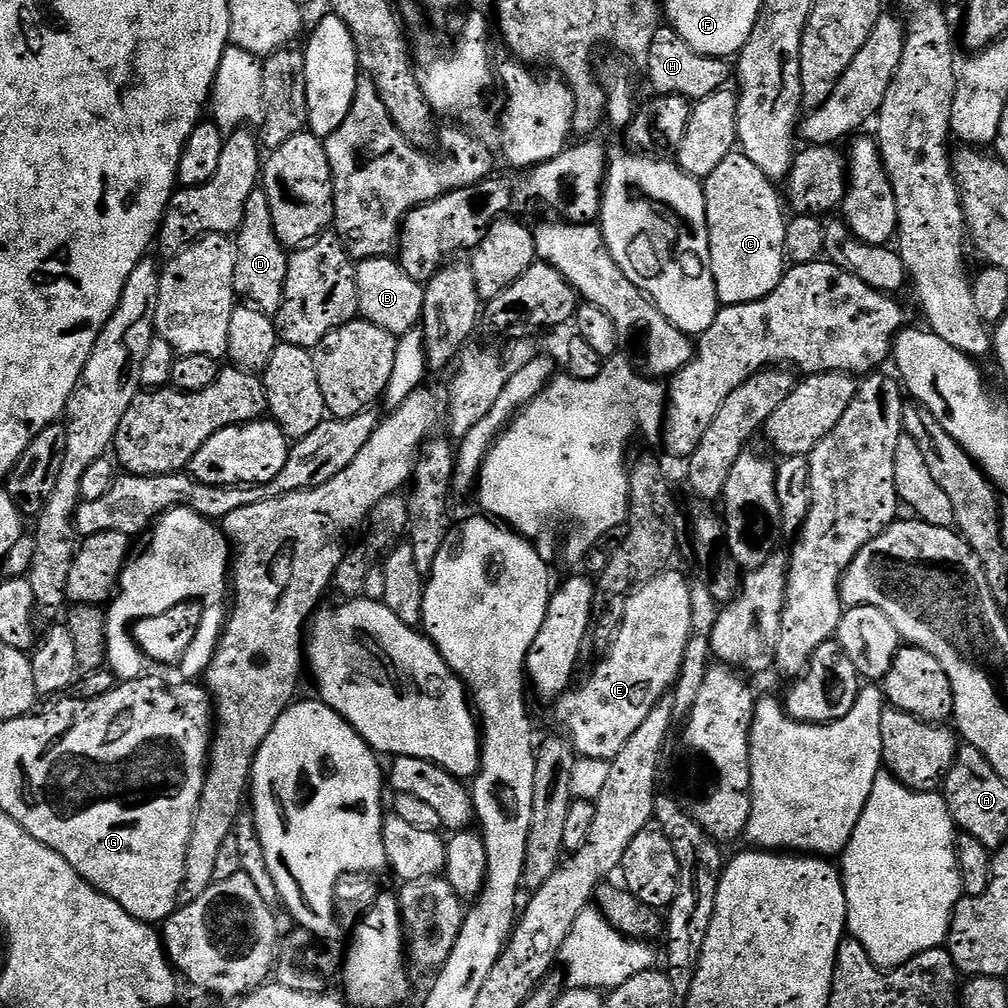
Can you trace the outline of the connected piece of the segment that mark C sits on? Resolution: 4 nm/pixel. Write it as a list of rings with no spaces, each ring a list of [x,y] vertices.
[[[733,150],[729,153],[728,157],[720,163],[718,163],[717,169],[714,170],[712,174],[708,176],[707,179],[703,181],[704,186],[704,197],[706,198],[706,214],[707,214],[707,224],[708,224],[708,233],[710,234],[710,254],[712,255],[712,273],[714,274],[714,282],[716,283],[716,294],[720,297],[721,305],[727,306],[730,304],[745,304],[746,302],[754,302],[755,300],[761,300],[762,298],[766,298],[766,294],[770,294],[770,290],[774,290],[774,286],[778,286],[778,282],[782,279],[786,271],[786,257],[784,255],[784,243],[786,242],[786,215],[784,216],[784,212],[780,209],[780,198],[782,202],[782,196],[776,193],[777,185],[770,178],[766,178],[766,174],[762,172],[758,168],[758,166],[754,166],[754,162],[750,162],[750,158],[746,158],[743,154],[743,151]]]

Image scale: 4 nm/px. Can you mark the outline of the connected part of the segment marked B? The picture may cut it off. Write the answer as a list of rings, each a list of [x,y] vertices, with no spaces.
[[[375,257],[357,265],[359,315],[387,330],[394,337],[404,336],[421,323],[424,315],[424,284],[414,280],[393,257]]]

